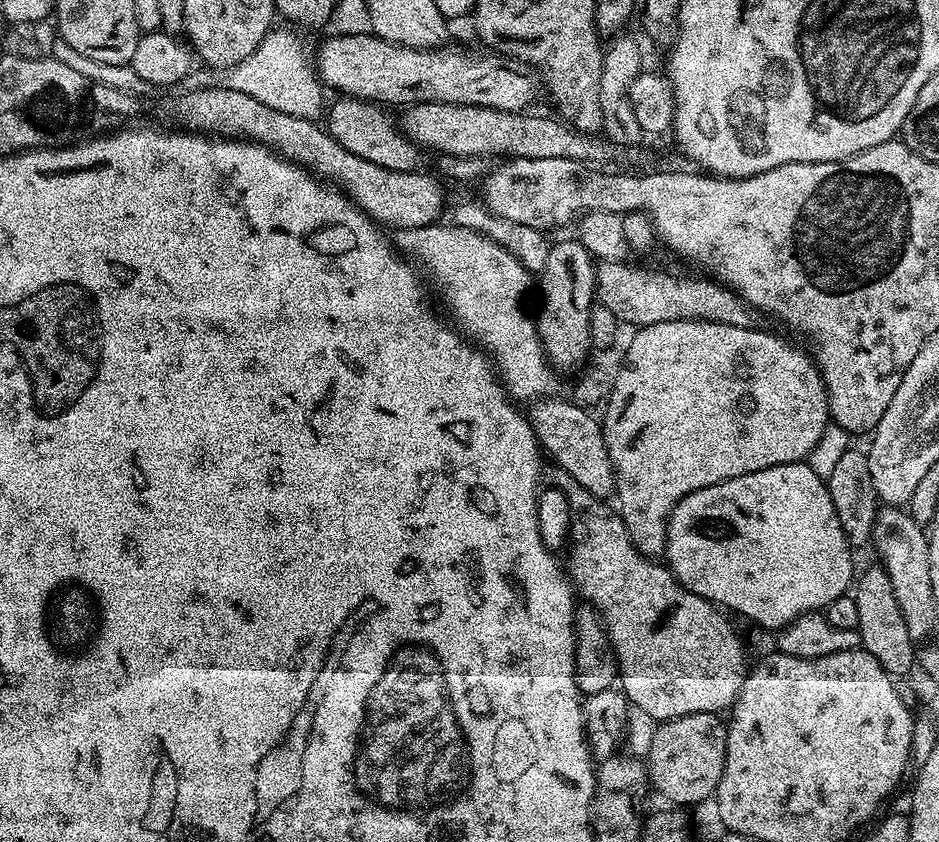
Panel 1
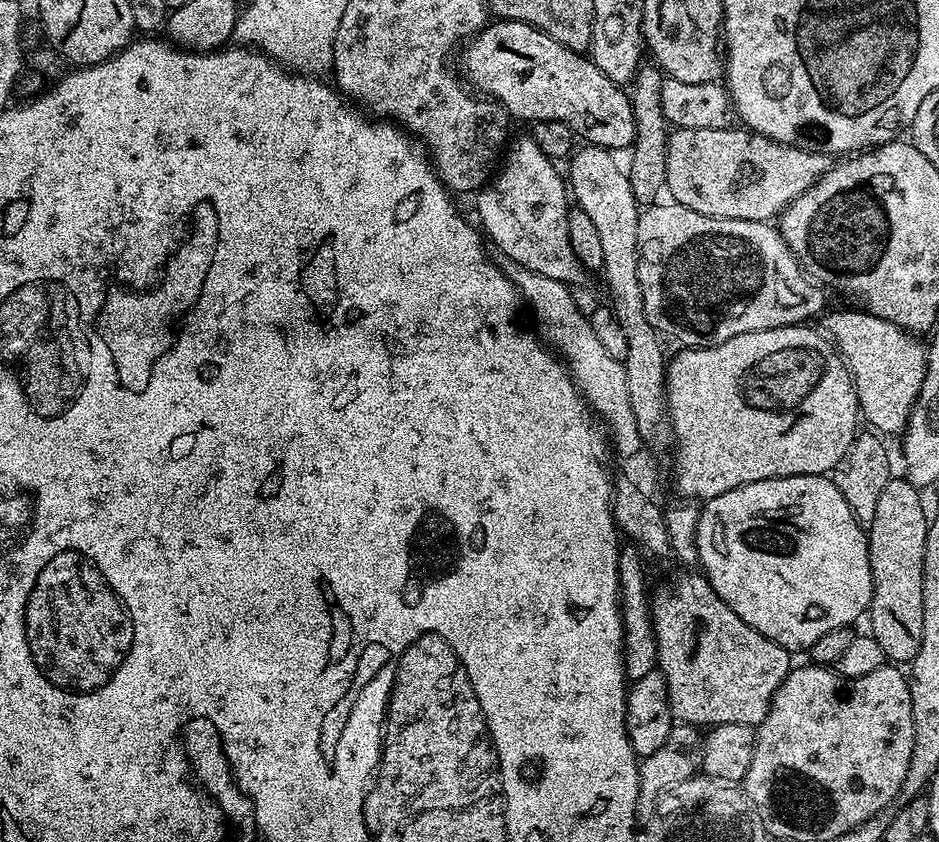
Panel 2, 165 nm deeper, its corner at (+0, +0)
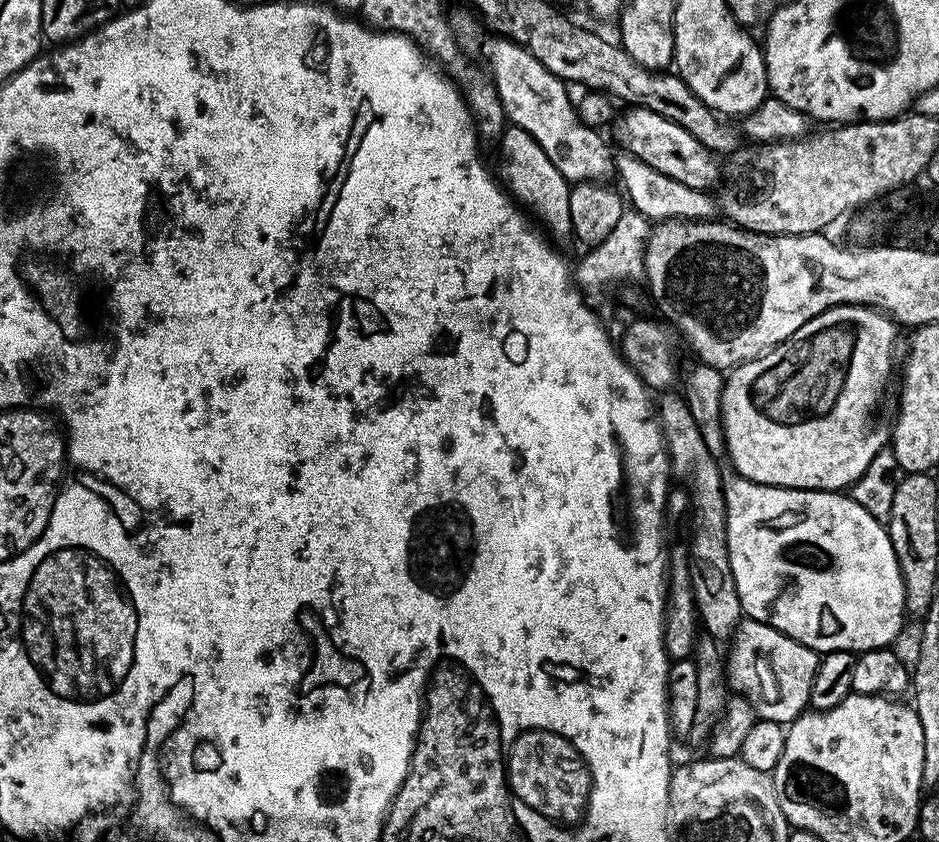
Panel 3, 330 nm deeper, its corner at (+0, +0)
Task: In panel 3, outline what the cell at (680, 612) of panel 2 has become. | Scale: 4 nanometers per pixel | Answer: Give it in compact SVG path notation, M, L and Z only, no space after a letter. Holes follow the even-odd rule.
M747 618L741 619L740 625L736 628L736 635L731 637L731 644L732 653L728 652L726 656L727 683L731 691L747 698L759 719L778 722L785 726L797 720L809 707L821 653L810 646L802 646L802 642L774 630L768 624Z

